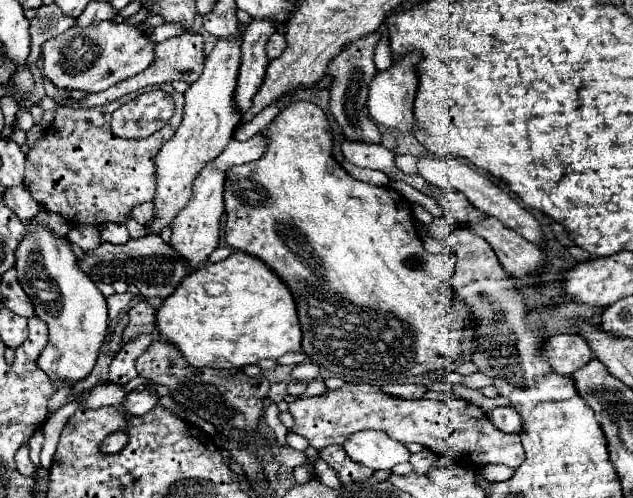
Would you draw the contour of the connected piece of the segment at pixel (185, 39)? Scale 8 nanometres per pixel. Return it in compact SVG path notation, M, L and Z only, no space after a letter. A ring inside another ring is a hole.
M183 34L179 38L169 38L169 40L163 40L157 44L157 58L155 58L155 64L151 64L151 68L147 68L147 72L139 72L139 76L133 76L131 80L125 80L123 84L115 84L103 92L95 92L95 94L85 94L81 100L71 100L71 98L65 98L61 100L59 104L63 106L71 106L71 108L93 108L93 106L101 106L101 104L107 104L107 102L113 102L117 98L121 98L123 94L129 94L129 92L135 92L135 90L141 90L149 84L163 84L163 82L173 82L173 80L185 80L185 82L195 82L201 72L203 72L203 64L205 64L205 54L203 54L203 38L197 36L197 34Z

